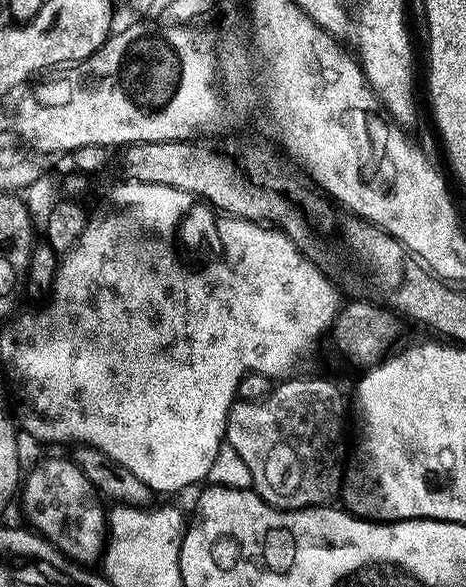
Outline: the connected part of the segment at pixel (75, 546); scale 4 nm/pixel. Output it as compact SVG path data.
M54 457L36 466L20 491L22 509L33 530L73 562L92 565L103 556L108 540L108 517L94 484L72 459Z

